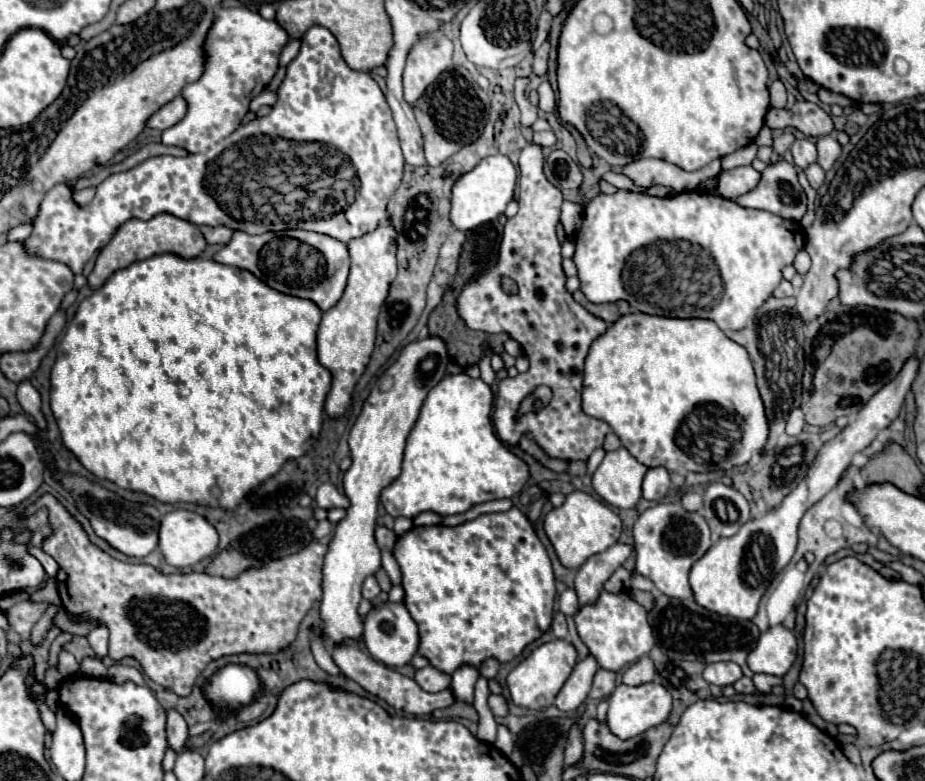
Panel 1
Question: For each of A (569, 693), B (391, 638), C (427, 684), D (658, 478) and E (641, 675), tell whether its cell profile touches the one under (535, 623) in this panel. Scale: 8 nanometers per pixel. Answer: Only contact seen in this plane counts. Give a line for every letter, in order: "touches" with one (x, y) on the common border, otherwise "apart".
A: apart
B: touches (415, 623)
C: touches (439, 670)
D: apart
E: apart

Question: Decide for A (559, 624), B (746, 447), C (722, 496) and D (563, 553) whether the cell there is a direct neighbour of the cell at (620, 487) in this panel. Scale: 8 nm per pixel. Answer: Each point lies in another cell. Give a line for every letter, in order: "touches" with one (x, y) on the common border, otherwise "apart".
A: apart
B: touches (634, 456)
C: apart
D: touches (604, 502)

